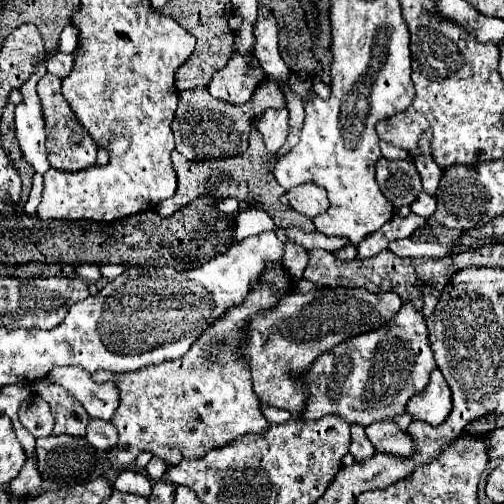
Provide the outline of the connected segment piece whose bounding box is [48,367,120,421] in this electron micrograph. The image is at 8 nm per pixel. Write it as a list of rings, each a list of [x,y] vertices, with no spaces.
[[[56,367],[50,371],[48,379],[70,391],[84,405],[90,417],[110,421],[120,405],[120,389],[112,381],[100,385],[94,383],[86,369]]]

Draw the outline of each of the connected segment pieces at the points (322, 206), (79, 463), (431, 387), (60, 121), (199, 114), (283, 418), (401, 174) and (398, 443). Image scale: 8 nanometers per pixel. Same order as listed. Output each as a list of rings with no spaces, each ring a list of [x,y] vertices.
[[[312,183],[298,185],[286,191],[286,197],[292,209],[296,209],[302,215],[308,215],[310,219],[314,219],[316,215],[328,209],[328,197],[324,189],[320,189],[320,185],[312,185]]]
[[[50,435],[36,439],[36,459],[38,469],[44,479],[54,481],[58,485],[78,485],[96,479],[98,475],[108,475],[110,483],[114,483],[118,471],[106,465],[106,455],[96,451],[86,439],[72,437],[72,435]]]
[[[434,369],[430,373],[430,383],[424,389],[424,393],[412,397],[408,403],[408,413],[414,419],[426,421],[430,425],[440,425],[452,411],[452,397],[450,397],[450,387],[444,381],[444,375],[440,369]]]
[[[46,73],[40,81],[38,81],[38,97],[42,101],[44,107],[44,121],[46,121],[46,149],[48,149],[48,161],[52,167],[60,169],[60,171],[82,171],[88,169],[92,165],[96,165],[96,153],[98,153],[98,145],[94,143],[94,139],[90,137],[90,133],[80,125],[80,121],[76,119],[76,115],[72,113],[72,107],[68,105],[68,101],[62,97],[60,93],[60,79]]]
[[[264,81],[250,101],[244,105],[228,105],[224,101],[214,99],[206,87],[196,87],[178,93],[178,109],[172,121],[172,133],[176,139],[176,151],[188,161],[208,161],[218,157],[234,157],[246,151],[248,135],[252,119],[258,117],[266,109],[282,109],[286,107],[284,93],[278,83]]]
[[[260,403],[260,409],[262,409],[264,417],[268,419],[268,423],[272,423],[272,425],[286,423],[286,421],[292,417],[288,411],[284,411],[284,409],[276,409],[274,405],[264,405],[264,403]]]
[[[380,159],[376,163],[376,181],[380,185],[380,191],[384,197],[394,205],[412,205],[422,191],[420,175],[414,167],[412,161],[408,159],[398,159],[398,161],[388,161]]]
[[[374,421],[366,427],[366,435],[376,451],[392,453],[394,457],[408,459],[414,453],[414,441],[408,431],[398,429],[390,421]]]

